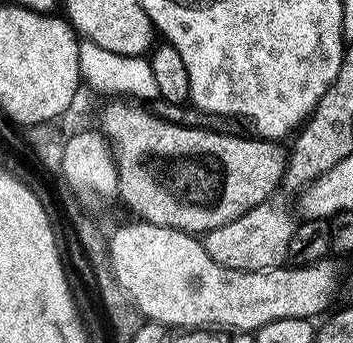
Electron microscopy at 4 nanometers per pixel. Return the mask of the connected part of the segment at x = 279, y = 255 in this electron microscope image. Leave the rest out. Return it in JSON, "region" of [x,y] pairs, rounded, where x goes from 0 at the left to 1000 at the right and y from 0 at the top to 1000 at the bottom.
{"region":[[[779,589],[734,592],[711,615],[697,615],[680,638],[663,638],[584,676],[569,697],[581,738],[592,738],[592,749],[603,749],[615,773],[637,773],[674,790],[759,790],[805,776],[813,767],[819,703],[830,703],[841,638],[796,595]]]}

